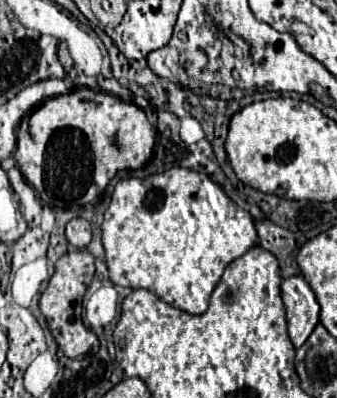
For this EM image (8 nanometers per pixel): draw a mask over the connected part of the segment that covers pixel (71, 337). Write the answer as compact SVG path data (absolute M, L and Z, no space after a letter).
M76 249L62 255L56 261L56 271L50 277L46 291L40 297L40 311L48 321L48 327L66 357L80 357L90 353L96 343L96 335L82 323L82 297L86 291L86 281L94 277L94 257L86 249Z

